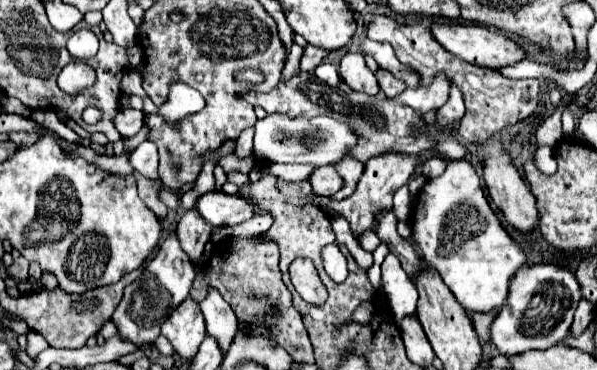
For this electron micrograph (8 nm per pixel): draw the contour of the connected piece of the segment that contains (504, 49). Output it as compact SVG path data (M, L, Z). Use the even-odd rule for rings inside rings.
M435 22L431 28L435 40L439 40L439 44L443 48L447 48L451 54L477 64L477 66L485 66L485 68L505 68L505 66L513 66L525 58L529 58L529 52L523 50L523 46L519 42L515 42L513 38L507 38L501 32L491 32L485 26L471 26L471 24L457 24L457 22Z

